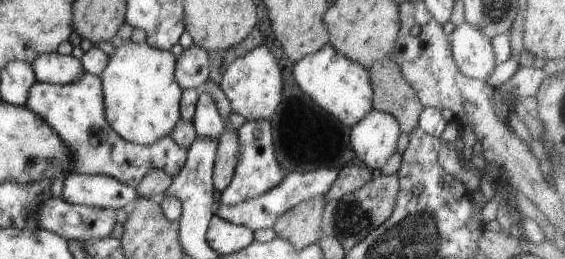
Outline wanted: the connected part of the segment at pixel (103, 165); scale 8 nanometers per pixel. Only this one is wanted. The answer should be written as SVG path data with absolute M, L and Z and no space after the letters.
M84 72L69 85L37 81L31 85L25 105L37 113L61 137L61 141L65 141L65 145L69 145L73 153L72 173L111 176L123 185L136 188L142 177L151 170L161 170L167 175L176 176L185 165L187 149L177 145L171 136L161 137L151 145L141 145L125 141L111 129L105 119L103 88L101 78L97 75Z

